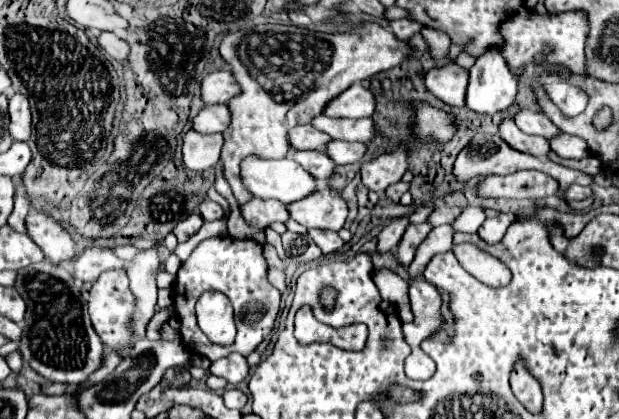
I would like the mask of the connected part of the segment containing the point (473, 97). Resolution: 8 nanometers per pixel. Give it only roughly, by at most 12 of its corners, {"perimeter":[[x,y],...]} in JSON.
{"perimeter":[[498,53],[470,69],[466,105],[508,109],[518,81]]}

